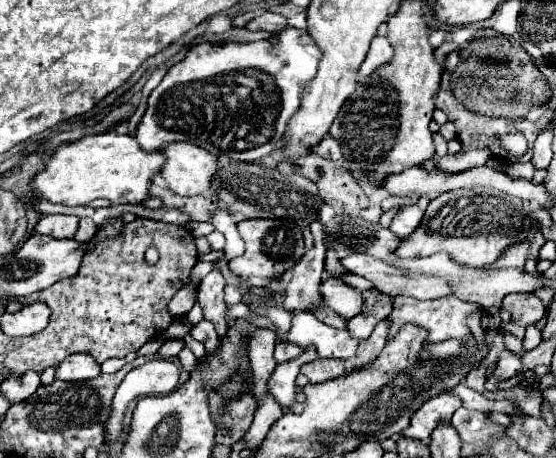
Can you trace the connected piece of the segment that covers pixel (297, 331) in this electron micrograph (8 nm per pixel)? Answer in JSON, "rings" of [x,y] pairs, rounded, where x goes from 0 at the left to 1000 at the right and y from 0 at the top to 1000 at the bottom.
{"rings":[[[531,681],[523,699],[523,721],[513,729],[516,747],[541,760],[567,755],[574,782],[613,782],[624,786],[638,777],[642,742],[631,742],[624,721],[595,716],[574,703],[559,681]]]}

